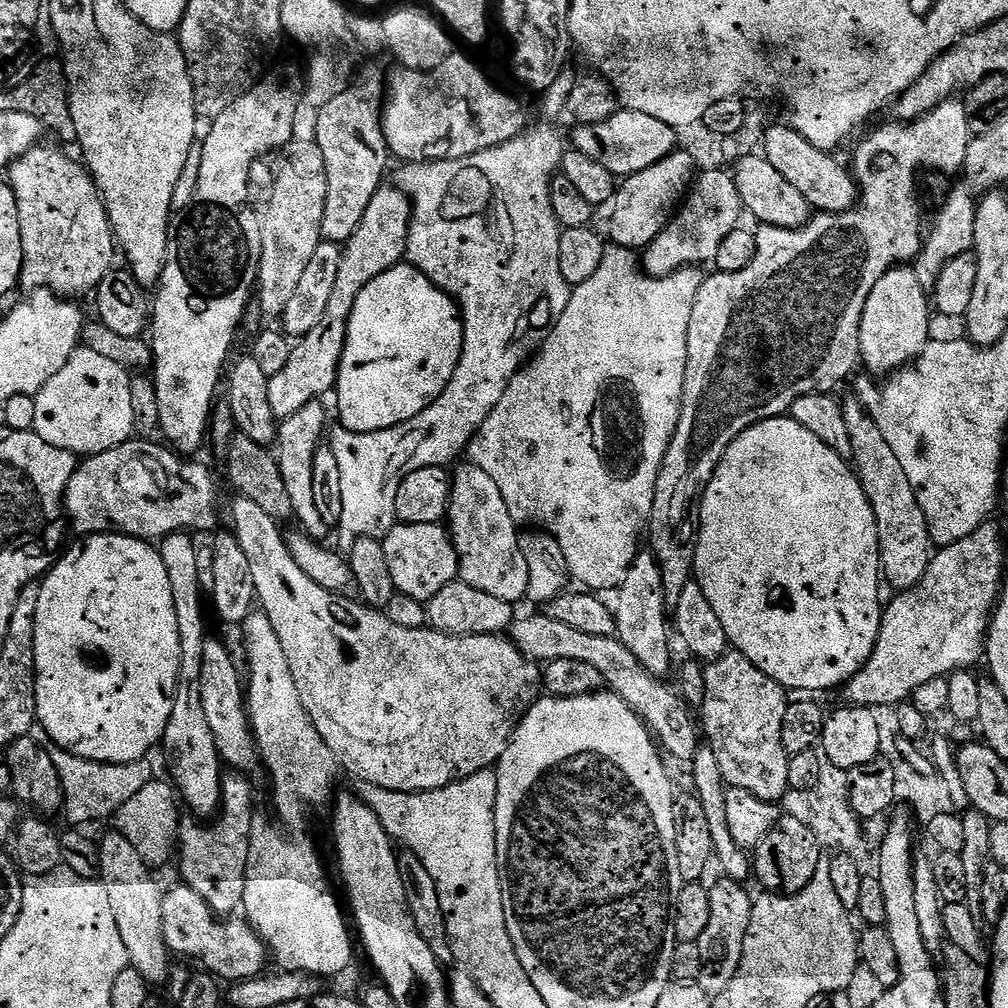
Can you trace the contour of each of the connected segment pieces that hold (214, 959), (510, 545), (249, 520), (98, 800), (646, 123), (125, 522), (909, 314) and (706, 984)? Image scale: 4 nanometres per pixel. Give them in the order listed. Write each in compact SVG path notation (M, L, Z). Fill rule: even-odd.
M186 886L180 888L172 888L165 891L162 895L162 938L166 942L169 953L173 957L189 956L192 960L197 960L201 964L205 973L216 977L217 981L239 982L259 977L265 971L264 963L269 963L270 956L260 937L252 929L252 925L243 919L237 918L224 919L216 915L210 910L210 906L206 906L206 902L202 902L202 898L198 894L194 894L194 890L190 890Z
M464 462L452 476L452 503L448 506L446 527L460 559L459 579L474 586L474 590L494 594L494 598L502 598L502 602L510 602L513 605L527 597L530 570L526 570L526 558L522 558L518 526L514 518L510 518L510 510L506 510L506 502L498 490L498 485L491 480L490 474L486 474L486 470L474 463Z
M236 498L233 502L230 528L238 538L242 550L246 550L246 558L250 562L250 570L254 577L256 599L270 622L272 632L278 634L278 642L282 642L286 662L290 662L290 674L294 674L294 686L298 686L298 698L302 698L302 706L306 706L306 714L310 714L314 730L322 734L322 742L326 742L330 754L334 754L337 765L343 771L345 768L350 775L357 776L364 786L385 788L387 792L429 792L456 784L459 780L468 780L474 774L487 772L493 766L499 765L520 720L532 709L533 704L541 699L542 672L536 661L527 660L503 635L447 636L431 626L408 629L392 622L383 611L370 608L363 602L357 602L352 598L341 599L336 593L318 586L318 582L313 582L298 567L298 562L294 562L288 549L285 533L280 533L281 525L250 500Z
M69 752L55 757L56 769L60 775L60 786L64 789L63 815L68 815L69 825L84 826L95 820L115 817L124 803L130 802L142 786L154 779L154 772L147 759L135 760L129 764L99 764L93 760L83 760Z
M618 110L606 122L582 124L573 129L571 147L586 154L586 158L594 158L598 166L606 166L606 170L610 170L610 174L617 178L627 178L642 170L650 170L650 166L662 162L678 148L677 129L641 112Z
M133 438L96 456L87 457L77 467L64 492L64 511L70 528L80 532L81 537L119 534L149 542L160 542L165 536L185 530L192 534L217 531L216 503L220 500L220 492L216 489L211 470L204 464L185 462L171 447L152 442L148 438Z
M897 266L891 269L878 282L870 294L866 310L862 316L862 330L860 331L860 358L863 367L868 367L873 377L884 378L895 374L901 369L909 367L924 353L924 348L930 343L928 331L932 328L932 320L928 317L930 312L930 296L918 282L918 274L908 266Z
M720 878L716 885L711 885L708 897L710 898L710 923L706 930L702 930L698 941L702 954L702 970L700 971L699 986L706 990L706 994L715 998L730 986L730 978L738 970L738 962L742 962L742 942L746 942L746 929L750 927L753 897L748 897L743 883Z

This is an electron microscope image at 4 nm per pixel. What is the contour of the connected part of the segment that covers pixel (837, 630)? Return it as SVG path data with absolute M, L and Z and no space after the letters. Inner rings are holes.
M791 415L775 416L769 420L758 422L754 426L750 426L750 430L746 430L738 438L734 438L734 442L730 442L730 446L726 450L726 454L722 458L722 462L718 466L718 470L714 474L714 478L710 482L710 486L706 490L706 494L702 498L702 510L700 511L700 536L696 539L696 558L694 561L694 582L698 586L702 586L702 594L706 594L706 598L710 602L714 614L718 614L718 622L722 622L722 630L726 630L726 638L729 645L735 651L741 652L746 658L750 658L750 662L754 662L754 666L758 666L758 670L762 670L762 674L766 674L770 678L774 678L774 682L778 682L786 690L797 688L800 694L816 694L812 692L828 692L831 688L839 689L841 686L853 680L855 676L862 671L865 664L868 663L870 654L876 645L876 639L880 633L880 618L882 615L882 600L880 604L880 584L882 588L882 573L880 570L880 539L878 538L878 526L874 518L874 510L870 506L870 502L866 498L866 494L860 485L860 479L856 477L853 465L849 463L845 457L839 456L833 448L826 446L826 442L822 442L822 438L817 438L815 434L810 434L810 430L806 430L806 426L802 426Z

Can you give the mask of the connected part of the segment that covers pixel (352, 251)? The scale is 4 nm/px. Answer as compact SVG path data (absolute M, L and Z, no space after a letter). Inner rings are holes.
M382 186L376 191L374 198L370 198L370 206L366 206L366 214L362 214L358 230L354 230L348 243L343 245L338 278L334 280L334 290L330 294L326 314L322 314L322 322L318 322L318 326L314 326L314 330L310 330L310 334L302 337L293 347L290 362L286 362L282 374L273 376L268 381L270 408L274 410L277 421L298 414L302 406L306 406L312 400L324 398L327 392L329 395L335 389L354 302L358 294L362 294L364 287L374 282L374 278L378 278L378 274L386 274L386 270L405 259L411 225L412 204L399 188Z

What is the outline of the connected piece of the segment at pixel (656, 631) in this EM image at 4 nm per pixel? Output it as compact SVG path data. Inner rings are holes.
M651 551L637 552L626 578L620 583L618 595L620 597L614 603L616 636L652 676L666 677L664 675L672 668L670 605L666 598L666 586L662 582L662 570L656 565Z

